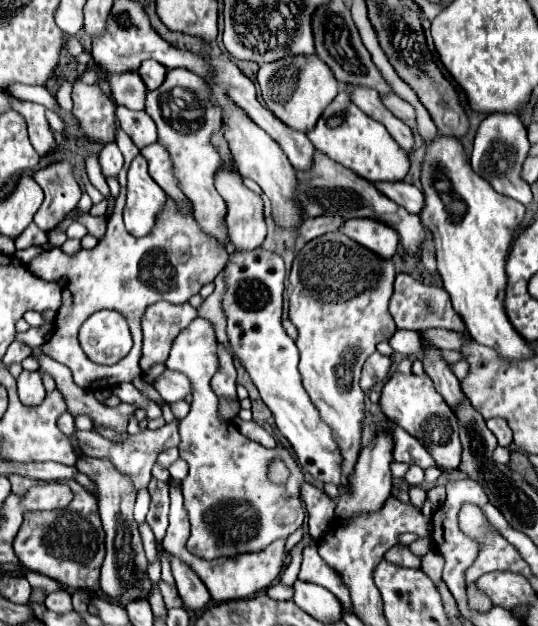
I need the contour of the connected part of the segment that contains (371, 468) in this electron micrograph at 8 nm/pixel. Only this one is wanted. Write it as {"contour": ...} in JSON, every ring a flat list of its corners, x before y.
{"contour":[[388,432,372,436,370,444,366,448,362,448,362,452,360,452,360,458,356,462,354,476,352,476,350,484,346,486,346,490,338,498,336,516,342,520,348,520,356,514,368,514,368,512,380,510,392,490,392,474,390,474,392,462,394,462,392,460,392,436,388,436]]}

